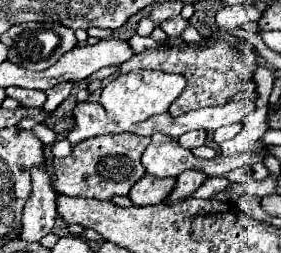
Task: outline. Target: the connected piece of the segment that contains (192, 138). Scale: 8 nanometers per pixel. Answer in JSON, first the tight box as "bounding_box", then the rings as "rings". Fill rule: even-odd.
{"bounding_box":[179,131,205,149],"rings":[[[187,131],[179,137],[179,143],[185,147],[185,149],[195,149],[195,147],[201,147],[205,143],[205,131]]]}

